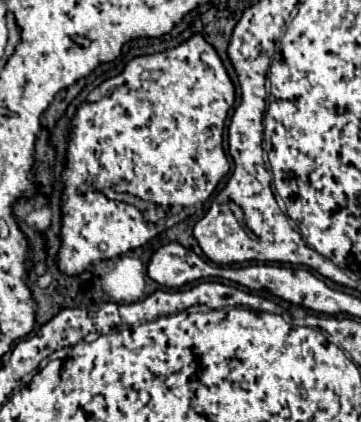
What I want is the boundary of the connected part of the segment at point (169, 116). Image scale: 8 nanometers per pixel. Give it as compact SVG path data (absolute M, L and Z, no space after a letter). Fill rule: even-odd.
M193 36L173 50L131 60L119 76L103 82L99 88L104 95L111 96L79 106L67 148L67 174L63 174L63 178L67 178L67 190L63 190L61 198L63 248L57 254L57 264L71 276L83 272L93 262L139 248L159 234L161 226L151 222L145 212L135 206L133 198L159 204L169 212L165 222L165 228L169 228L201 208L219 180L229 172L229 162L221 144L225 118L233 106L235 90L215 48L201 36ZM113 86L117 86L117 90L110 93Z

